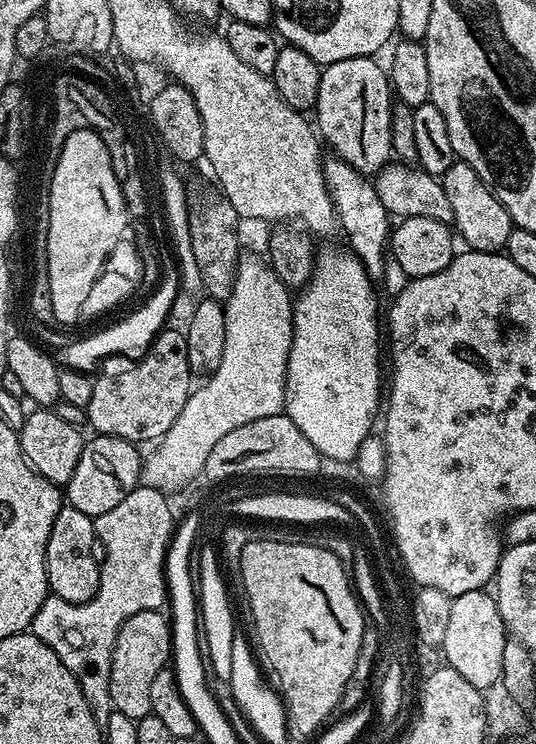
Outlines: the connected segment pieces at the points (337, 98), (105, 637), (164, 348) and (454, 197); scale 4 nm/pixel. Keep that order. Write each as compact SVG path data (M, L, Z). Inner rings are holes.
M359 56L327 65L320 73L314 109L314 124L323 143L327 147L329 144L335 155L369 178L375 177L393 159L394 93L385 65L378 61L370 56Z
M137 486L114 506L114 510L106 510L106 514L95 517L96 539L106 548L97 593L92 600L81 604L49 595L32 619L32 635L46 642L46 646L62 658L62 666L78 678L78 686L82 686L82 694L86 694L86 702L100 725L114 710L110 698L110 662L122 622L126 622L130 614L160 610L166 604L164 559L174 531L168 500L169 497L157 488Z
M165 327L157 333L155 340L139 357L137 362L129 363L128 368L109 371L97 375L94 379L94 395L90 398L87 411L87 423L92 432L101 436L117 436L123 440L141 442L140 440L159 441L161 436L174 426L174 418L182 414L182 406L186 406L188 395L194 387L194 375L187 357L187 338L180 328Z
M457 160L450 166L450 170L444 172L442 183L450 208L454 210L452 221L459 239L461 236L468 243L465 245L474 252L500 252L507 249L514 227L510 214L506 206L502 206L502 202L498 202L498 198L486 186L486 182L482 182L482 178L474 174L473 168L466 162Z

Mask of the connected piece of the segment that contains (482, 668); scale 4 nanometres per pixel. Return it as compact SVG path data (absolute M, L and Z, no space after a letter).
M479 588L470 590L470 594L458 594L452 597L443 659L447 667L458 670L458 674L462 674L462 678L466 678L470 686L488 690L492 683L500 680L502 652L508 639L502 614L491 591Z

